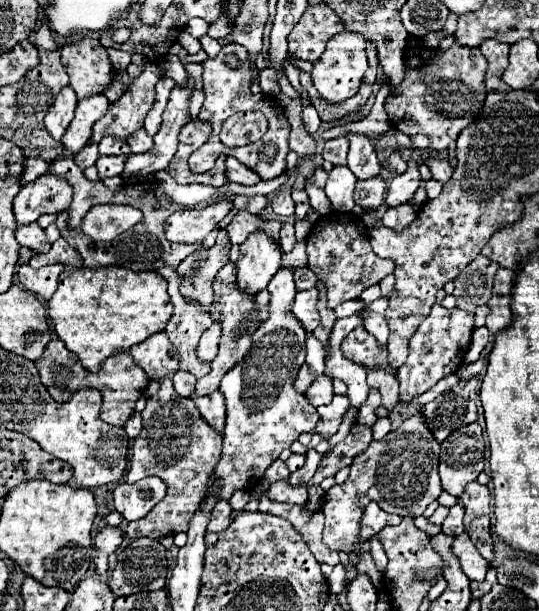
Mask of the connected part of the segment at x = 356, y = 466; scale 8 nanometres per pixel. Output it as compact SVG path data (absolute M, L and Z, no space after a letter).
M422 413L406 419L396 431L388 433L382 441L372 441L366 451L356 455L350 463L350 477L344 485L336 485L326 491L324 503L320 505L326 527L324 527L324 543L330 549L344 553L358 553L356 571L364 573L372 579L372 585L382 591L382 573L378 573L374 559L370 555L370 545L366 539L360 539L360 519L370 501L376 501L380 509L388 513L396 513L400 517L420 517L428 503L440 497L442 485L438 477L438 455L440 445L434 435L428 431Z

